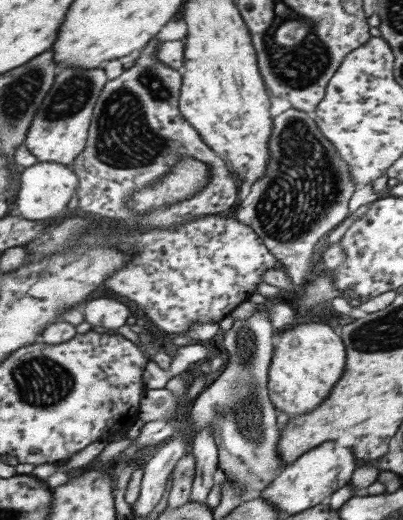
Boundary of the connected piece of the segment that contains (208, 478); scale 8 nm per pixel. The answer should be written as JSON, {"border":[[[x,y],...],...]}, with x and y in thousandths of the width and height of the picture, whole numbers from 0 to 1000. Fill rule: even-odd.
{"border":[[[509,823],[484,831],[471,856],[484,913],[479,913],[467,965],[509,969],[514,948],[524,942],[529,908],[541,902],[536,858],[521,825]]]}

